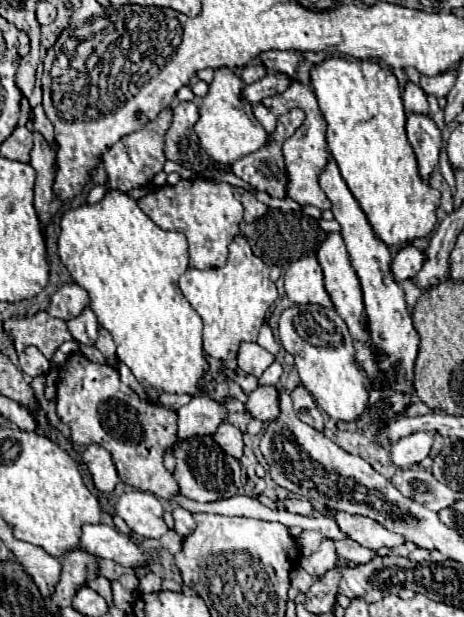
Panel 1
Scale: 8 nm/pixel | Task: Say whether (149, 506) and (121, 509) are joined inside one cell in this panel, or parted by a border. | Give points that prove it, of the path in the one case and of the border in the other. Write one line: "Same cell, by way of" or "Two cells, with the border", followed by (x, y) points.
Same cell, by way of (131, 501)

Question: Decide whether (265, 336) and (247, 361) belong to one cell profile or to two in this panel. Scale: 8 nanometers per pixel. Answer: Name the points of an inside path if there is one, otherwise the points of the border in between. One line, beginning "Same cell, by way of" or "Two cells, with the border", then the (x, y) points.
Two cells, with the border (256, 342), (260, 344), (262, 348), (268, 350), (268, 352), (270, 352), (270, 354), (273, 354), (275, 357)

